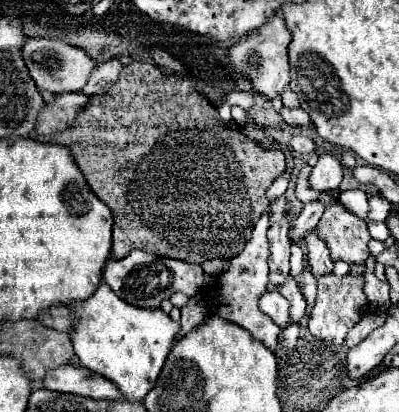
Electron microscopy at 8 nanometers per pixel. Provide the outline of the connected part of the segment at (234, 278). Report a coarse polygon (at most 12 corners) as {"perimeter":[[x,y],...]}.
{"perimeter":[[268,212],[208,308],[276,350],[280,328],[262,314],[268,284]]}

